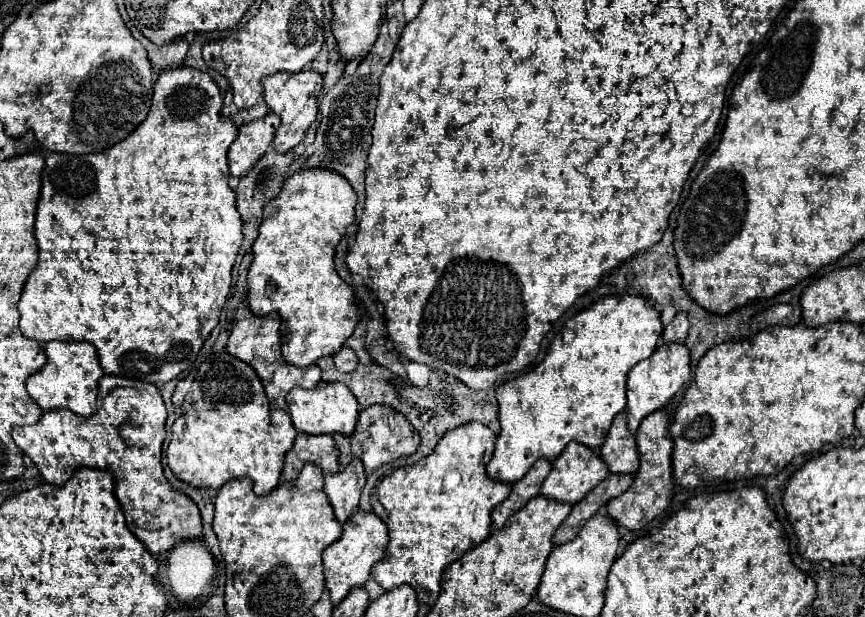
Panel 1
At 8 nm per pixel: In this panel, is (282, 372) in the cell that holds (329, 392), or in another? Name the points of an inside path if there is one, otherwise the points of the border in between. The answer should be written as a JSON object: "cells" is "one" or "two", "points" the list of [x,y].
{"cells":"two","points":[[287,410],[286,398],[287,393],[291,389],[295,387],[302,387],[308,390],[315,389],[322,382]]}

